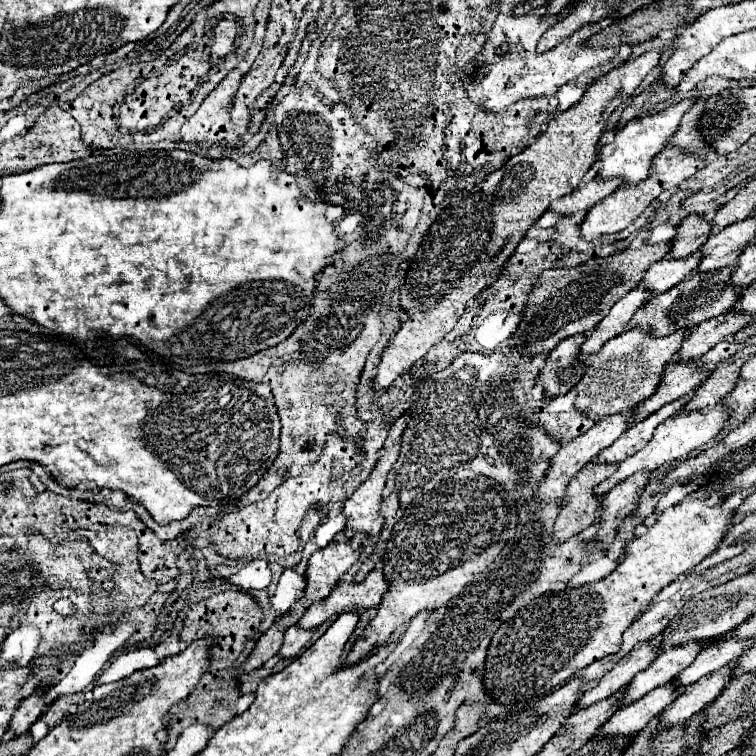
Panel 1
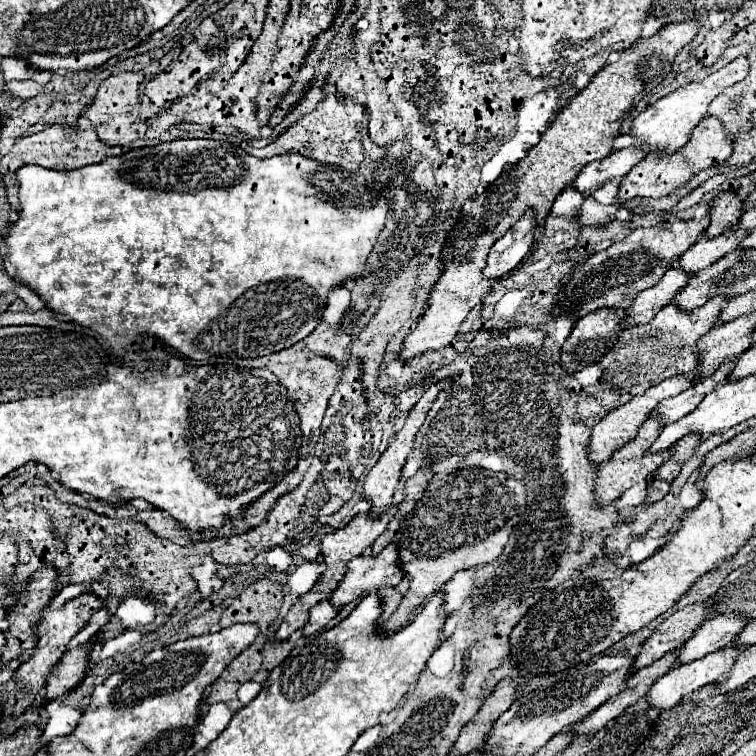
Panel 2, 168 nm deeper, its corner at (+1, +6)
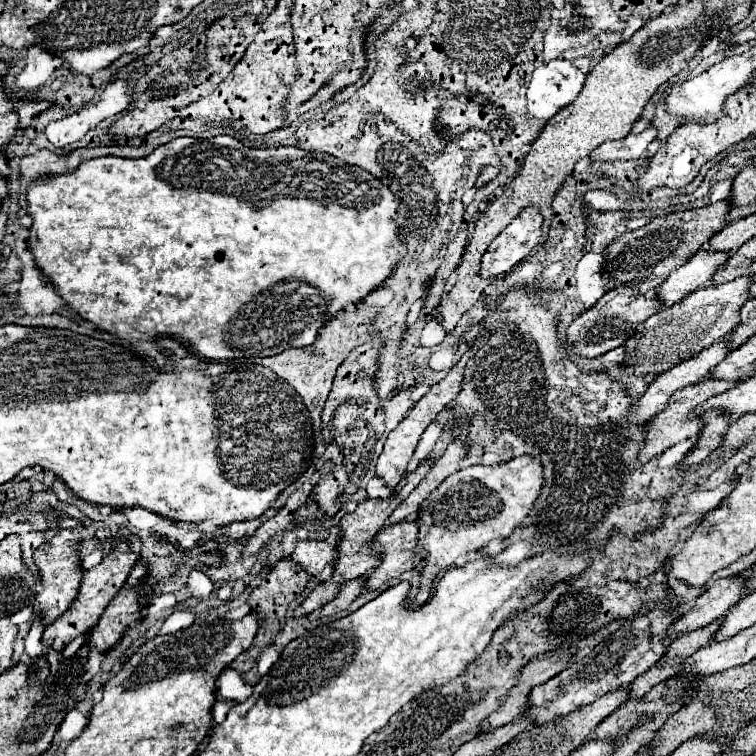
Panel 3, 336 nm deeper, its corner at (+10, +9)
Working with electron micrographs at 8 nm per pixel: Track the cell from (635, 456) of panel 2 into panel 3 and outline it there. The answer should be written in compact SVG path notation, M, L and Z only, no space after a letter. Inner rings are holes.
M706 379L706 381L698 383L698 385L692 385L692 387L686 387L686 389L682 389L682 391L676 391L676 393L672 395L670 405L668 405L662 413L658 413L658 415L652 419L652 423L648 425L648 429L646 429L646 445L644 445L644 449L640 451L640 457L638 457L640 463L646 463L646 461L650 461L652 457L664 453L668 447L680 443L682 439L688 439L688 437L698 435L698 433L702 431L702 419L700 419L700 415L690 417L690 413L692 413L698 405L702 405L704 401L708 401L710 397L716 397L716 395L728 391L728 389L732 389L732 387L738 385L738 383L740 383L740 381Z

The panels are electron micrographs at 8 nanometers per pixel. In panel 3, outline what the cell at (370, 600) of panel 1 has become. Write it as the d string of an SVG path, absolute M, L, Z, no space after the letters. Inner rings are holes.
M402 521L386 525L378 537L374 537L374 549L382 553L382 563L370 575L366 575L366 589L380 589L384 583L398 579L404 571L420 567L424 551L418 547L418 523Z

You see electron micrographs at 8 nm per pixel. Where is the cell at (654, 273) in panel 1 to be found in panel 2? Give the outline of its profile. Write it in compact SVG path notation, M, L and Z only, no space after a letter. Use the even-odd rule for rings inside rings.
M727 230L727 234L715 236L715 238L699 238L691 250L683 252L679 256L679 268L685 270L687 274L695 274L701 268L711 266L715 260L723 258L725 254L733 252L739 242L743 240L745 232L731 232Z

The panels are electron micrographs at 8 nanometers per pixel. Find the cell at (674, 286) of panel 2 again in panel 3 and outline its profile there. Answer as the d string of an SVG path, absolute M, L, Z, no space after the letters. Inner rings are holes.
M698 249L690 263L682 265L670 275L670 279L666 279L666 283L658 287L658 297L664 305L674 305L692 291L698 291L700 287L710 287L714 273L728 261L728 257L730 253L726 251Z

